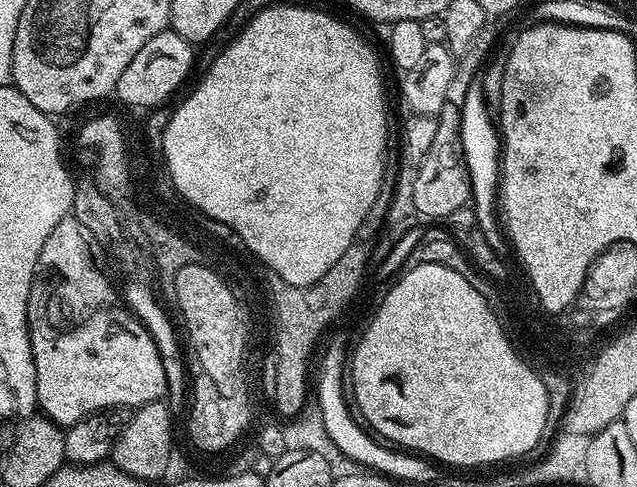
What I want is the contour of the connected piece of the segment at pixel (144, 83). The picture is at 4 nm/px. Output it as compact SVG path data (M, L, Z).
M170 28L158 32L158 36L150 36L138 56L130 60L126 72L118 80L114 94L120 97L128 106L146 106L145 108L159 107L167 103L167 98L183 84L192 70L193 43L188 42L182 36L178 36Z

